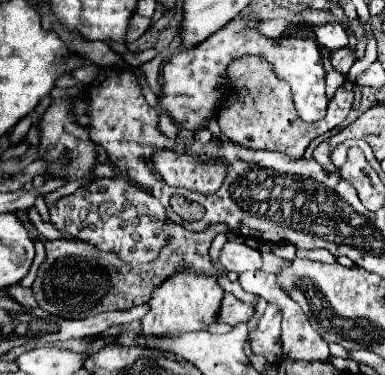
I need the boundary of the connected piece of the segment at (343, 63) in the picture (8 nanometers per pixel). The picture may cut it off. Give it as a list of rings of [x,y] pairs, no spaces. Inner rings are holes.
[[[349,47],[339,49],[339,51],[331,51],[331,63],[337,71],[347,73],[351,69],[351,65],[355,63],[355,53]]]

